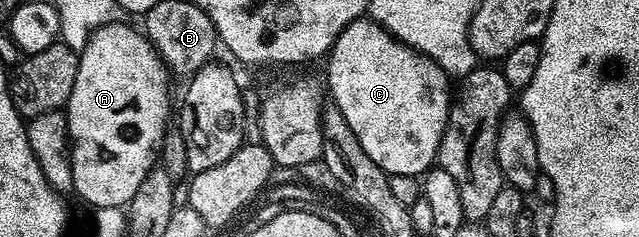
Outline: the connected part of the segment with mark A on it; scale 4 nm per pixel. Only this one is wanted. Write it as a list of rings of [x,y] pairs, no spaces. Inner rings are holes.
[[[113,20],[98,27],[88,37],[84,49],[79,51],[78,76],[74,80],[74,92],[70,92],[66,107],[72,156],[72,190],[80,193],[92,208],[127,207],[134,192],[138,192],[138,184],[142,184],[142,180],[146,180],[146,176],[157,165],[164,136],[170,129],[170,71],[152,43],[137,27],[136,30],[132,26],[123,26],[119,20]]]

